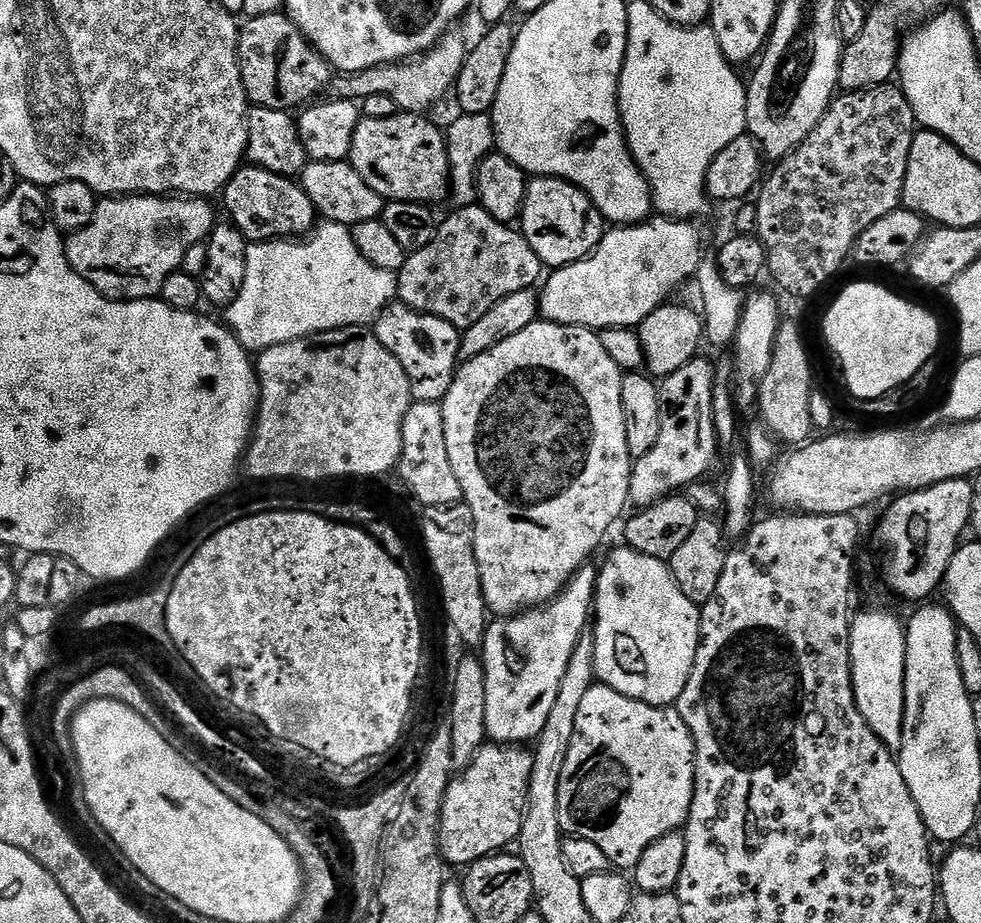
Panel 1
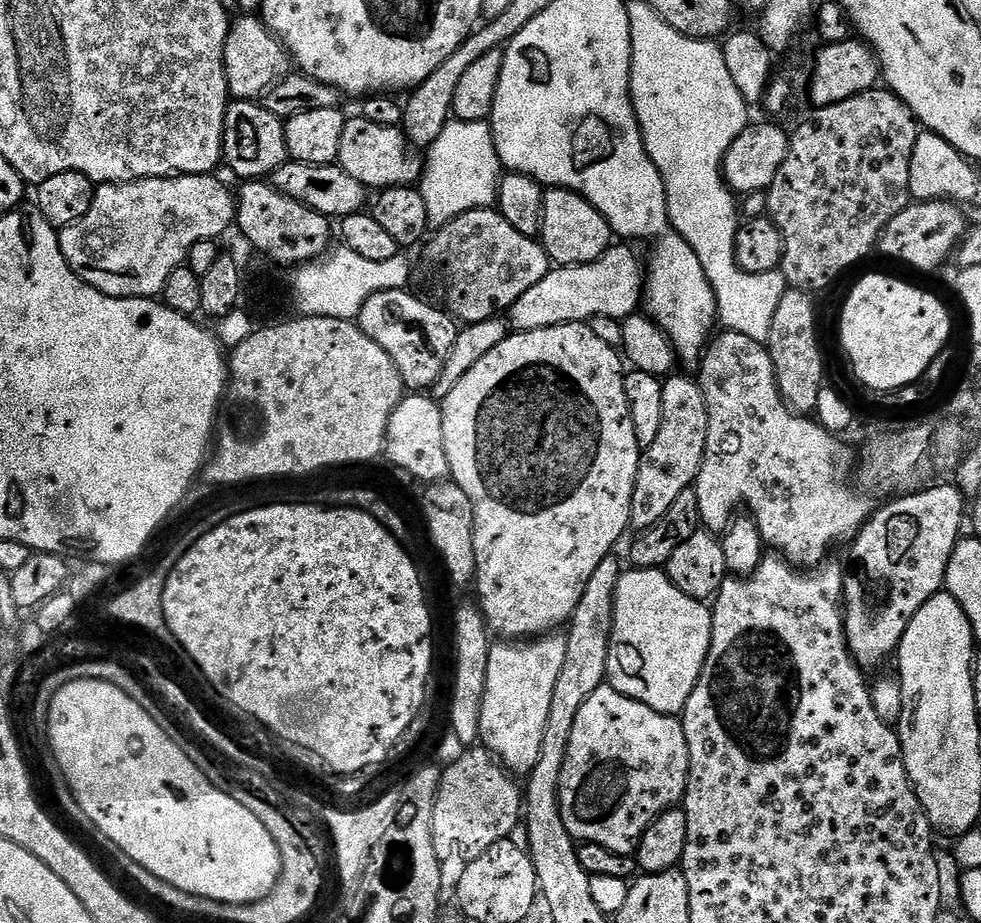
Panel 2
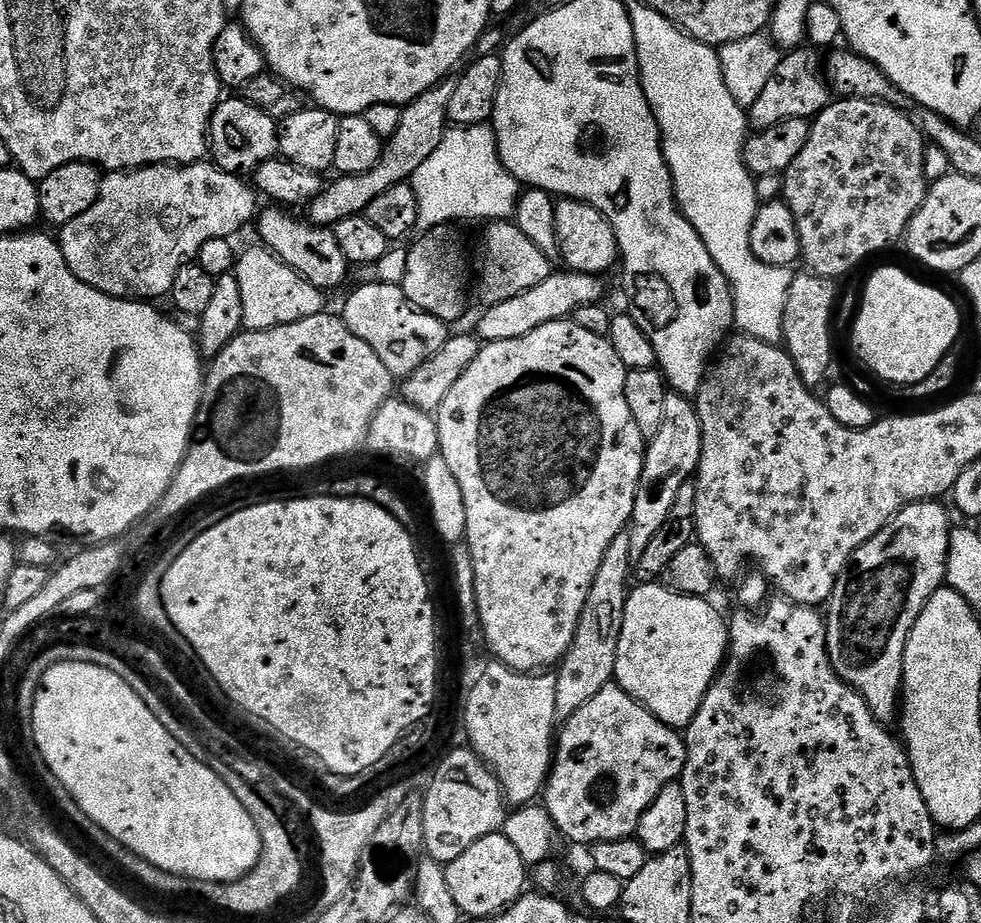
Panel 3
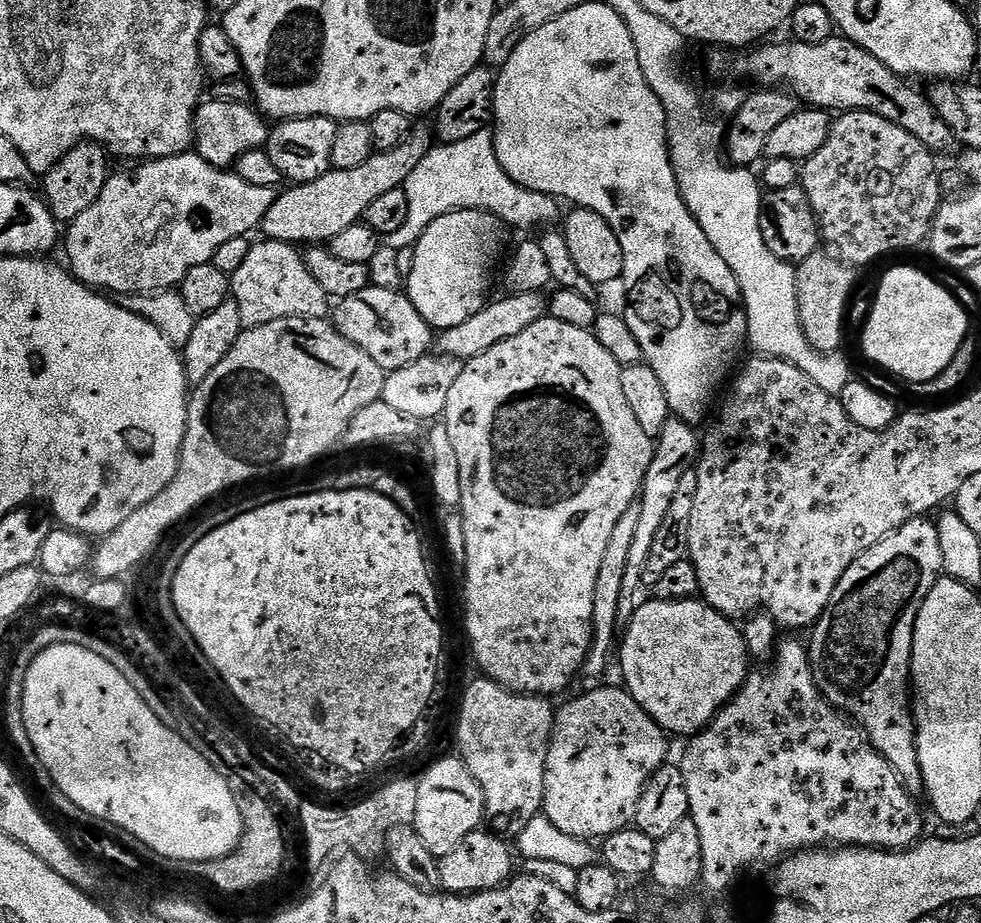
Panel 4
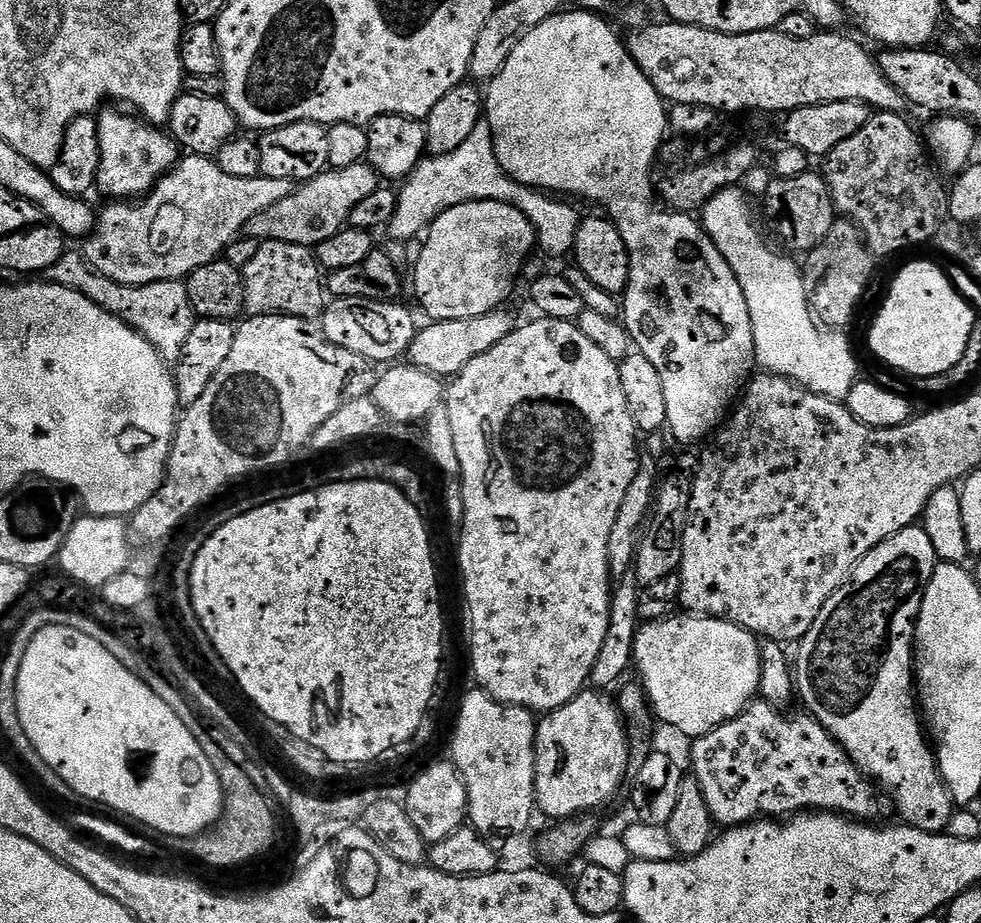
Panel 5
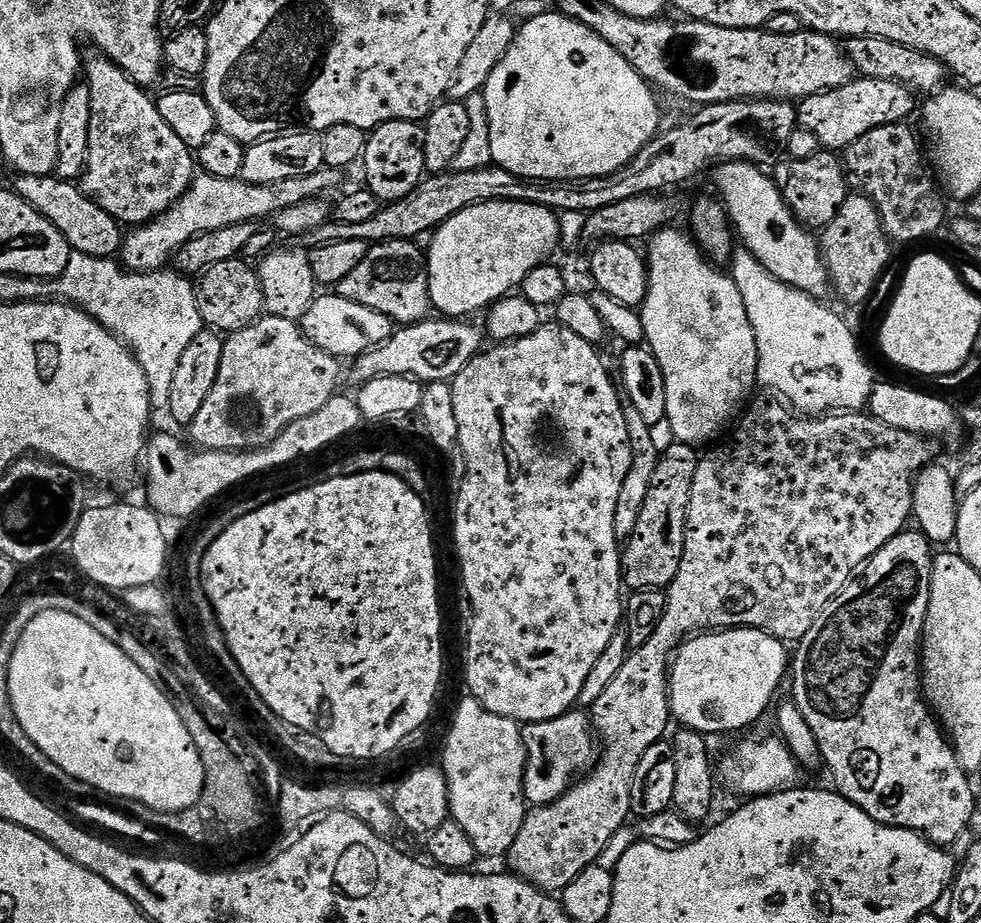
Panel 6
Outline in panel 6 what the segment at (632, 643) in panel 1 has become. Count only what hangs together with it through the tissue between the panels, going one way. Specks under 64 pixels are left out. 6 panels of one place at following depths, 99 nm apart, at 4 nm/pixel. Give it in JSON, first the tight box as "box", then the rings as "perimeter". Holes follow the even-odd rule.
{"box":[670,628,790,734],"perimeter":[[[729,628],[727,630],[713,630],[707,634],[697,634],[685,640],[684,643],[680,645],[678,651],[675,653],[674,659],[670,665],[670,699],[672,701],[672,716],[675,717],[675,719],[677,718],[680,719],[681,721],[679,723],[683,725],[683,727],[690,728],[694,732],[703,732],[705,734],[711,734],[711,732],[740,732],[741,731],[740,733],[743,733],[745,730],[748,730],[748,729],[743,730],[743,728],[750,727],[751,724],[754,723],[755,720],[758,719],[759,716],[762,715],[763,712],[766,711],[768,707],[770,707],[769,709],[773,707],[772,699],[775,698],[776,691],[779,690],[780,683],[783,682],[784,676],[786,680],[786,673],[789,671],[789,668],[790,668],[790,652],[789,652],[789,649],[787,652],[787,650],[784,648],[787,648],[785,641],[779,640],[777,636],[772,636],[770,633],[762,631],[761,628]]]}

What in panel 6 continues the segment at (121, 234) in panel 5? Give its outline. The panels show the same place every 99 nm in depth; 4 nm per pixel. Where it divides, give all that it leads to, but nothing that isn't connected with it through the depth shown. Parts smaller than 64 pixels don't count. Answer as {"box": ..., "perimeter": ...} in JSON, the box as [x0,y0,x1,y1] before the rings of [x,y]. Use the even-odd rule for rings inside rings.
{"box":[123,168,341,272],"perimeter":[[[324,168],[314,174],[286,178],[273,184],[247,184],[239,178],[227,180],[197,175],[188,193],[169,212],[163,212],[157,220],[151,220],[149,224],[133,227],[129,231],[132,233],[123,237],[123,267],[129,272],[158,272],[167,269],[173,263],[177,250],[186,246],[186,242],[190,242],[195,236],[235,224],[261,222],[260,220],[267,216],[268,219],[275,217],[277,212],[298,206],[300,202],[315,200],[328,194],[324,192],[330,191],[339,182],[340,176],[341,169]]]}

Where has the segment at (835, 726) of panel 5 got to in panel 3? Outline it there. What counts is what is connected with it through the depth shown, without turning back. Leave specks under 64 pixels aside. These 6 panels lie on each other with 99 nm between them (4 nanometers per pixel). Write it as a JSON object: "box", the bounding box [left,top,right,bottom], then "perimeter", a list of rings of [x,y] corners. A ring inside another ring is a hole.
{"box":[826,500,950,722],"perimeter":[[[934,500],[907,504],[885,528],[870,538],[870,542],[852,555],[852,561],[838,578],[832,598],[826,605],[826,646],[832,669],[864,699],[881,722],[889,722],[895,716],[897,719],[902,704],[904,651],[908,635],[914,622],[918,622],[918,614],[922,614],[926,602],[945,583],[948,574],[950,523],[948,512],[942,505]]]}

